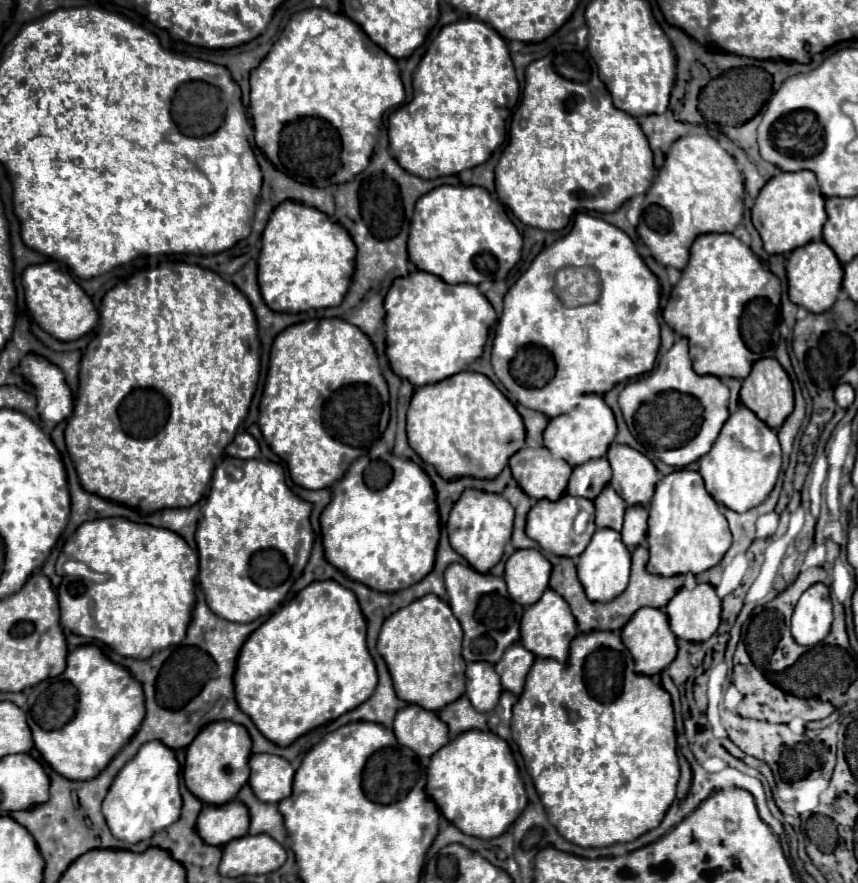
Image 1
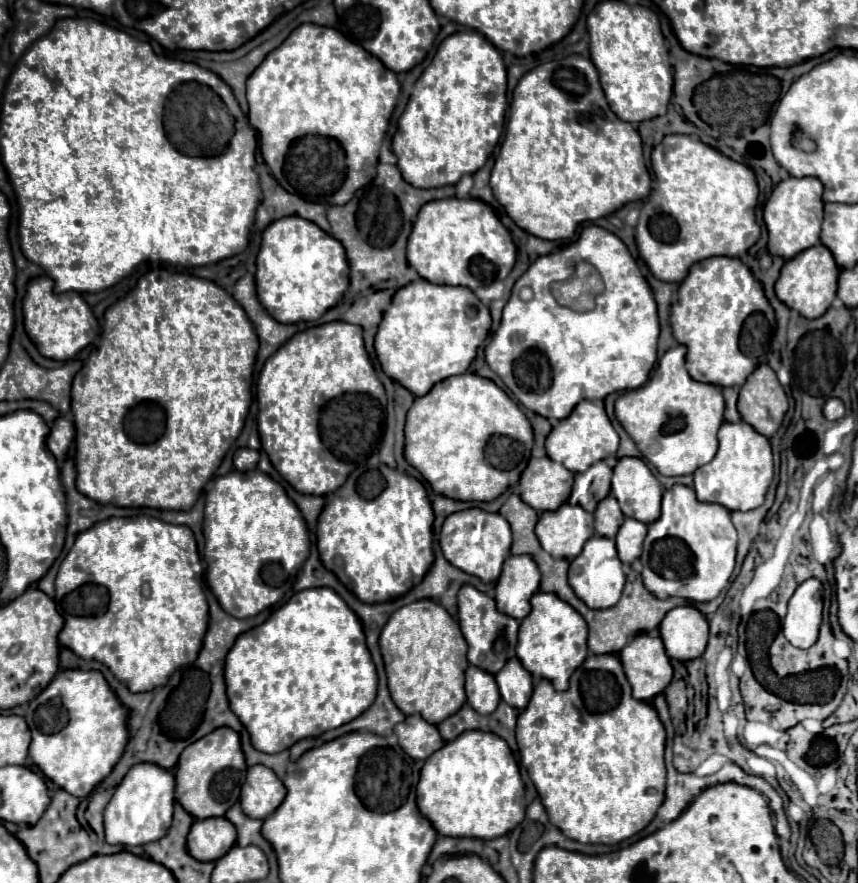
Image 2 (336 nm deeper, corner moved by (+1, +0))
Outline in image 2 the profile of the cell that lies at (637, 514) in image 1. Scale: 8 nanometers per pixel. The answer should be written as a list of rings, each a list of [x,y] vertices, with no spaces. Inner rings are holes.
[[[626,519],[616,535],[616,549],[622,563],[632,563],[642,553],[642,543],[646,537],[646,525],[636,519]]]

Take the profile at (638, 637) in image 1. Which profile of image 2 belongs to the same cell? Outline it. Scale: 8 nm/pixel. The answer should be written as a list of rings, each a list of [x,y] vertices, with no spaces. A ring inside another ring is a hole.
[[[636,635],[620,651],[620,661],[636,699],[652,699],[672,681],[670,657],[658,635]]]

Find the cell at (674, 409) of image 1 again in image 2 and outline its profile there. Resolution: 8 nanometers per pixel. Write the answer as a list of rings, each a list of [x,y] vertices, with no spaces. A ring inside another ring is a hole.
[[[676,345],[666,351],[658,361],[658,367],[648,383],[638,389],[626,391],[616,399],[616,419],[622,423],[630,439],[638,445],[648,463],[652,463],[662,475],[692,475],[698,467],[710,463],[718,451],[716,433],[724,421],[724,397],[722,389],[710,383],[694,381],[684,367],[686,347]]]

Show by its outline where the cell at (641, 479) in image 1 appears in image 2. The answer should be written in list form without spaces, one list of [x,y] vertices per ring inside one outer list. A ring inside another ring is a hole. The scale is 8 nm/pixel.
[[[622,457],[614,467],[612,495],[618,499],[624,517],[652,523],[660,515],[662,485],[638,457]]]

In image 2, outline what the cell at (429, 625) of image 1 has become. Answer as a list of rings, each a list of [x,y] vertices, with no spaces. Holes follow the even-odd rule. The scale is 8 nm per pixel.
[[[420,599],[394,611],[380,633],[380,653],[384,657],[388,689],[392,693],[396,707],[404,715],[420,713],[432,725],[438,725],[442,719],[458,711],[466,701],[466,693],[464,693],[464,671],[468,667],[466,649],[468,649],[468,643],[462,637],[458,621],[442,605],[430,599]]]

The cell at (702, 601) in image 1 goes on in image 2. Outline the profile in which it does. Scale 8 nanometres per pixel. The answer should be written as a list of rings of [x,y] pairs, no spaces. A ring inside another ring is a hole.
[[[692,605],[674,607],[660,623],[660,637],[672,659],[696,659],[708,643],[708,621]]]

